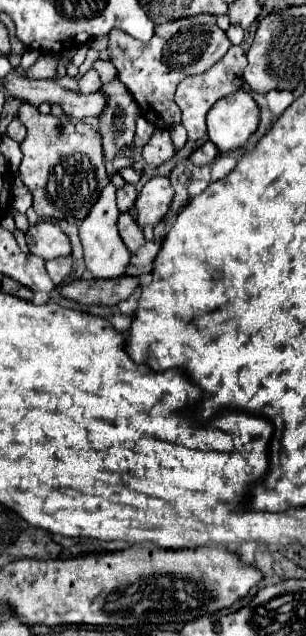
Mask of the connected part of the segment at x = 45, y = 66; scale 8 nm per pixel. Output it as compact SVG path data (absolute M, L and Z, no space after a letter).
M42 54L37 62L25 72L28 79L48 79L56 75L58 58L52 54Z

